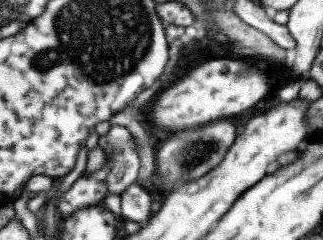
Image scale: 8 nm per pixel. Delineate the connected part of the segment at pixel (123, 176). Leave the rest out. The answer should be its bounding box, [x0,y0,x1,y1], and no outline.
[99,125,141,196]

